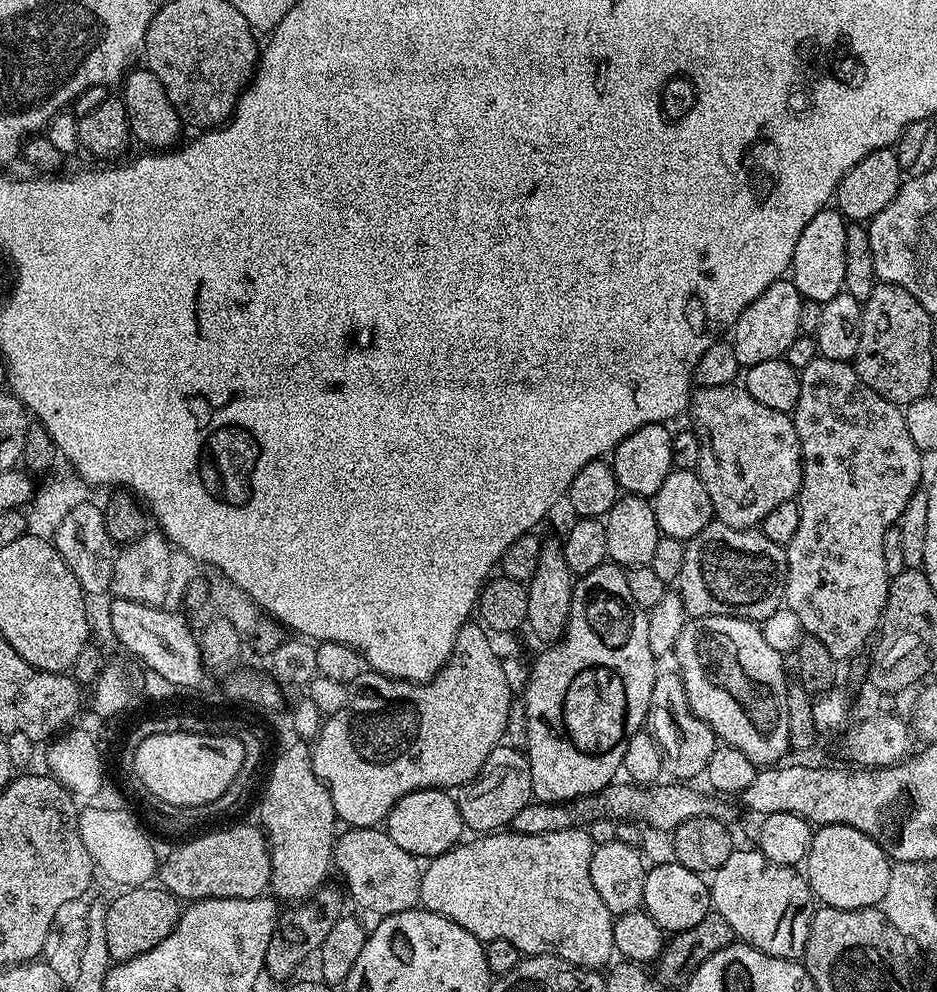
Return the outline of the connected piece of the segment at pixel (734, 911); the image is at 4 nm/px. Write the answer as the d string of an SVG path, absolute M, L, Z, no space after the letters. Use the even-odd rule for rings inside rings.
M734 850L726 862L710 876L712 908L726 922L730 922L730 930L737 941L748 944L752 948L762 950L774 958L800 960L806 950L806 938L810 938L810 922L818 907L812 895L807 879L800 876L795 867L787 864L770 862L759 850L740 852Z

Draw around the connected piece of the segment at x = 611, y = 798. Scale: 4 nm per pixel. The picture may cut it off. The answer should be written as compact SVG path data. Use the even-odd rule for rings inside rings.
M613 782L593 796L581 796L578 800L569 800L567 804L533 802L522 806L522 810L514 814L511 831L518 834L550 834L567 828L587 826L596 820L635 821L644 826L649 824L664 834L671 833L672 829L690 818L714 818L723 824L735 825L737 805L731 799L721 798L707 791L699 792L698 789L692 788L696 786L691 783L668 782L665 788L637 786L631 782L620 783Z

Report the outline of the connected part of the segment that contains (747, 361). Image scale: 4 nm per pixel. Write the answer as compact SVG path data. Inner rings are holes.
M778 278L742 314L736 319L730 329L730 343L734 350L734 358L738 358L741 369L758 366L758 362L770 362L783 357L786 350L790 350L790 342L798 338L800 330L800 315L802 314L802 297L792 284L791 279Z

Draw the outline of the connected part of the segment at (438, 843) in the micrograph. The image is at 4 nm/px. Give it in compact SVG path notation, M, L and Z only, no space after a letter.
M423 788L417 792L406 794L390 810L386 821L386 831L402 850L417 858L431 858L441 856L443 852L461 843L465 835L464 819L456 805L455 795L442 788Z

